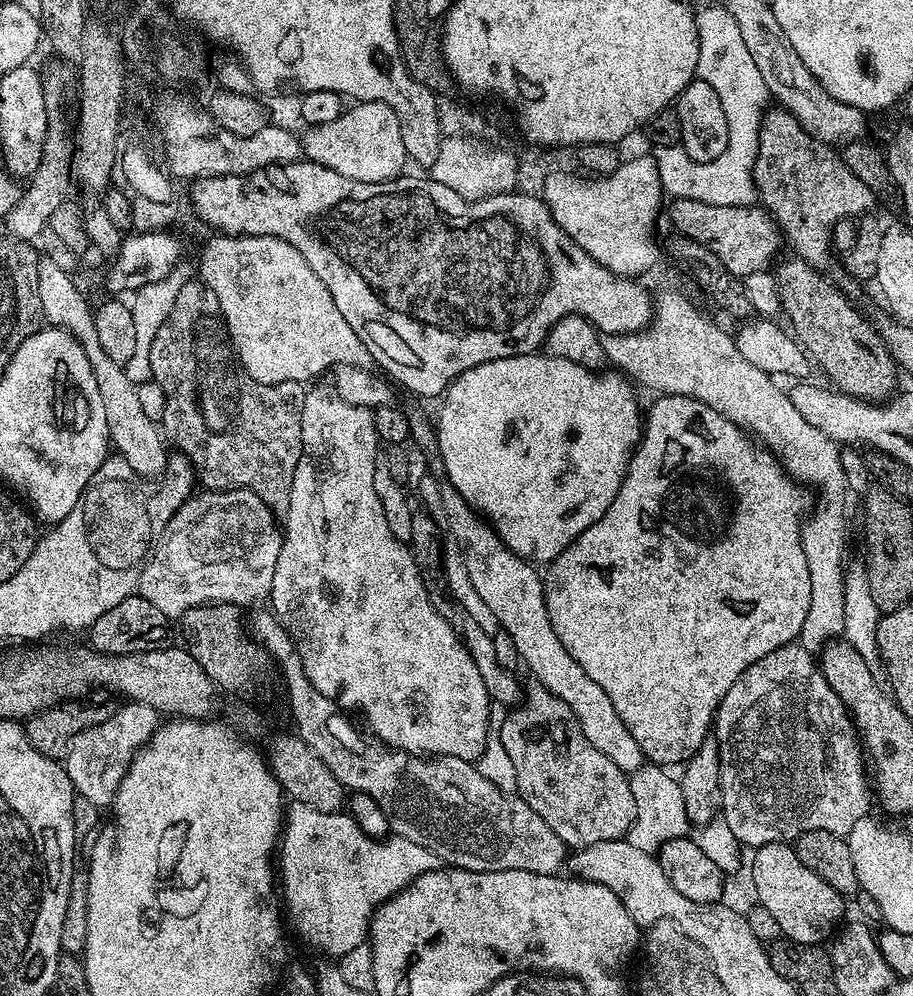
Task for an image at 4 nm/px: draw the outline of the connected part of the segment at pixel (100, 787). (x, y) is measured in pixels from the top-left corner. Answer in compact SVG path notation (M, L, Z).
M134 700L121 703L114 715L106 718L106 722L98 722L98 726L82 730L82 734L74 738L67 756L62 761L77 796L86 798L88 802L94 802L96 808L107 809L118 794L118 786L130 762L156 733L161 723L161 717L149 704Z

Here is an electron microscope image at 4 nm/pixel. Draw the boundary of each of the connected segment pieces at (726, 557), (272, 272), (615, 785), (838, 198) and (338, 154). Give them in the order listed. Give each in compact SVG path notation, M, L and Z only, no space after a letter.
M660 394L655 398L657 400L653 402L652 409L649 412L647 409L646 415L643 417L640 442L636 446L636 451L632 453L632 460L628 464L624 481L614 498L614 502L610 502L606 514L602 518L598 518L598 522L594 522L594 526L586 529L573 544L566 550L562 550L562 554L558 554L558 558L550 561L547 565L548 573L545 571L542 577L544 581L546 610L549 612L550 624L552 624L555 634L558 634L558 638L561 639L562 646L570 652L574 661L578 662L578 666L582 666L583 670L586 670L586 674L594 682L598 682L599 686L602 686L602 690L606 692L607 697L613 702L615 710L622 718L622 722L626 724L626 729L630 730L635 741L638 742L638 746L643 750L645 757L656 766L669 766L668 764L680 766L687 762L700 749L704 740L709 739L716 711L720 708L722 698L726 698L726 690L730 690L730 686L734 686L736 679L747 668L754 666L754 662L758 662L758 658L766 658L766 654L770 654L782 646L793 643L800 635L802 622L806 622L806 613L810 610L810 570L806 567L806 550L802 550L802 534L800 533L802 517L805 515L805 513L803 514L803 490L805 491L805 489L785 472L783 463L771 451L761 447L749 433L739 428L734 422L730 422L730 418L718 414L718 410L712 410L710 406L706 406L689 396L666 396Z
M216 234L213 237L213 240L200 252L200 272L198 272L198 276L210 290L214 290L214 298L218 298L218 306L220 307L220 314L224 318L224 327L228 330L228 338L232 342L232 347L236 350L236 359L240 361L240 364L246 370L246 374L250 374L250 378L267 384L277 384L287 380L309 382L308 380L322 375L324 371L327 373L329 370L335 369L337 364L356 364L360 368L368 368L373 363L372 356L364 345L364 340L358 338L358 334L354 334L350 322L346 322L346 318L342 318L341 312L338 311L338 306L334 306L334 298L330 294L330 290L326 290L326 282L322 282L322 278L318 278L318 274L314 274L314 270L310 270L310 262L306 262L306 258L302 258L302 254L298 250L294 250L294 246L290 246L290 242L279 240L273 236Z
M537 682L530 684L523 693L522 702L509 711L499 735L514 764L517 775L515 791L520 799L528 803L530 810L534 810L534 814L538 814L538 818L542 818L542 822L546 822L546 826L550 826L550 830L562 838L569 849L579 850L598 842L625 839L636 817L634 794L630 794L628 776L606 754L596 750L586 740L582 727L562 699Z
M772 106L764 113L764 121L760 123L758 134L758 158L754 164L754 182L759 203L775 218L780 227L783 239L792 243L797 257L805 260L811 268L823 269L830 257L832 247L832 231L841 220L840 212L852 216L848 208L852 208L852 200L860 200L860 192L866 187L857 176L850 171L850 166L840 157L839 151L831 144L816 140L802 127L798 118L787 109Z
M361 100L351 105L352 109L341 111L334 122L322 122L311 125L308 133L302 136L302 152L313 164L321 164L346 178L354 178L354 182L386 182L395 180L405 171L406 157L402 146L402 126L398 122L398 114L390 110L388 104L377 100Z

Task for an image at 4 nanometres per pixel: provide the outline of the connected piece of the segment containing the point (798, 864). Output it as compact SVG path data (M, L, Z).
M791 843L763 844L751 855L752 888L760 899L757 900L759 907L774 914L781 933L787 939L796 944L823 945L823 940L827 941L845 919L845 897L838 895L834 886L822 882L822 878L818 878L818 874L814 874L814 870L810 870L810 866L802 862L802 858L798 858Z

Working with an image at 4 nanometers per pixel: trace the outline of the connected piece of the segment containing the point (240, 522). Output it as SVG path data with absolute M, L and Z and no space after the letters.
M222 488L193 494L170 518L156 550L144 565L138 594L162 610L169 618L183 618L186 610L203 604L235 604L245 606L255 600L267 601L274 586L274 566L282 550L281 525L271 512L269 501L263 500L249 488Z

